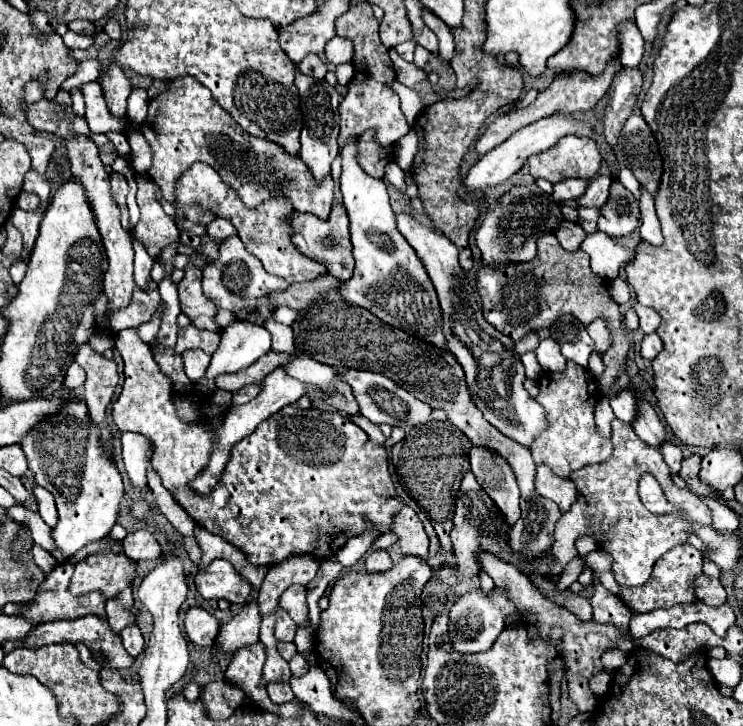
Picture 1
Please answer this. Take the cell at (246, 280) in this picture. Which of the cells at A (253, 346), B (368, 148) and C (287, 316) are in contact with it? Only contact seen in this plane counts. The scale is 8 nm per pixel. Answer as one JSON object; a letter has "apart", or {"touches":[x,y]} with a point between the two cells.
{"A":{"touches":[259,325]},"B":"apart","C":{"touches":[280,321]}}

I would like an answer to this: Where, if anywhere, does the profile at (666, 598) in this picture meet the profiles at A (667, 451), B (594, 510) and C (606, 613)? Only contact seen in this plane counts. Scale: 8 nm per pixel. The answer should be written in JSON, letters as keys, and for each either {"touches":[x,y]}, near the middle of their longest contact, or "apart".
{"A":"apart","B":{"touches":[652,567]},"C":{"touches":[624,605]}}

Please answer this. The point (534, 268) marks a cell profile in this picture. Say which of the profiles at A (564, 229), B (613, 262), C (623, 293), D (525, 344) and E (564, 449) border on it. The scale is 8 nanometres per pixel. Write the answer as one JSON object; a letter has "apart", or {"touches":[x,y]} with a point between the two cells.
{"A":{"touches":[562,245]},"B":{"touches":[590,266]},"C":{"touches":[610,295]},"D":{"touches":[525,335]},"E":{"touches":[598,387]}}

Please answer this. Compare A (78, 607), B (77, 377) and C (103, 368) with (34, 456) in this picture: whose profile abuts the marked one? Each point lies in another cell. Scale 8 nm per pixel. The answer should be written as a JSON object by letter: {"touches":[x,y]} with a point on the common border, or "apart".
{"A":{"touches":[82,547]},"B":{"touches":[71,388]},"C":{"touches":[95,423]}}

